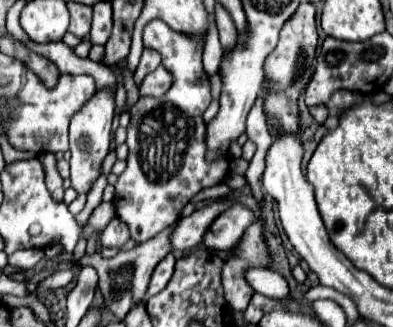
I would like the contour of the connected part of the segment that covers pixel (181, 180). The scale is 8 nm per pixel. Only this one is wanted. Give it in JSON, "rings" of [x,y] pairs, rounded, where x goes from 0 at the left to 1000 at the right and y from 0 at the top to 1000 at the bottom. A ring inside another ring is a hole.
{"rings":[[[387,61],[387,67],[377,67],[377,73],[366,80],[366,147],[387,147],[387,153],[397,153],[397,159],[412,171],[412,196],[417,196],[417,202],[427,208],[427,220],[438,220],[438,232],[443,232],[443,257],[438,257],[438,269],[433,269],[417,294],[407,294],[407,300],[382,300],[382,294],[351,300],[351,306],[331,324],[331,355],[336,355],[336,361],[331,361],[326,428],[321,428],[326,453],[331,453],[331,465],[326,465],[326,514],[310,526],[310,538],[300,538],[300,557],[295,557],[290,648],[295,648],[295,667],[310,673],[310,679],[326,691],[331,728],[336,728],[346,746],[361,746],[361,740],[392,728],[392,722],[407,716],[417,697],[433,697],[443,679],[458,673],[458,642],[463,642],[514,575],[550,569],[550,563],[570,557],[570,544],[585,532],[585,483],[580,483],[580,477],[575,477],[575,483],[560,483],[560,489],[524,489],[524,373],[519,373],[514,349],[519,349],[519,336],[529,330],[539,294],[534,294],[529,226],[524,226],[519,208],[514,208],[514,141],[509,141],[509,128],[519,128],[519,122],[499,122],[499,110],[468,110],[468,98],[438,98],[438,86],[427,86],[427,80],[422,80],[417,67],[407,67],[407,61]]]}

